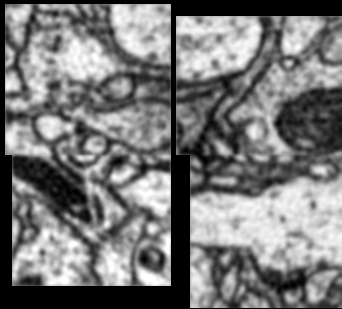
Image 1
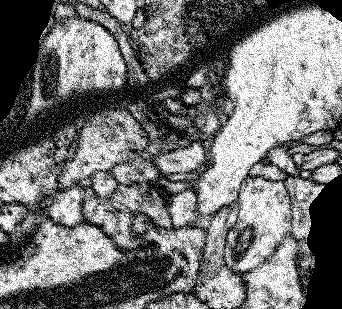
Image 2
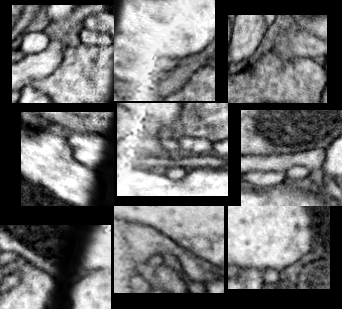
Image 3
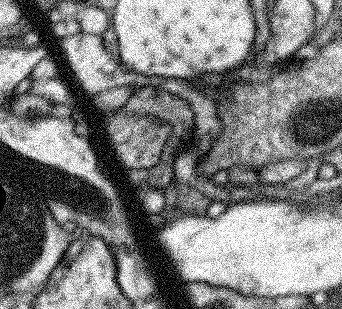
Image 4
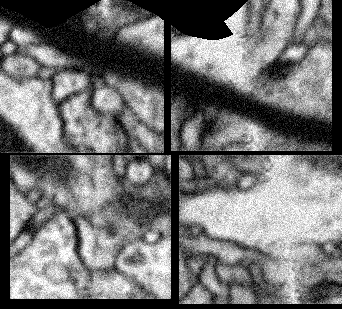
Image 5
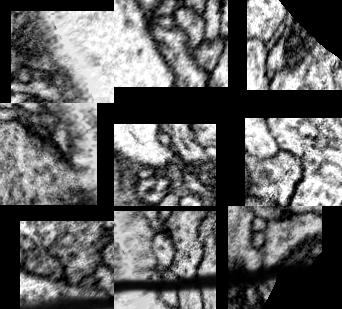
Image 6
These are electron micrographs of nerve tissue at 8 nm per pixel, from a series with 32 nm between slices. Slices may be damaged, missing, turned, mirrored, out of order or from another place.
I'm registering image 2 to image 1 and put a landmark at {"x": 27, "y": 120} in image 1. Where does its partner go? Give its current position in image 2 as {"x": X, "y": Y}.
{"x": 44, "y": 227}

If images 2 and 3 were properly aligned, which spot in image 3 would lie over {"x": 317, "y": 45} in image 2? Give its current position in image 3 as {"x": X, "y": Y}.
{"x": 266, "y": 233}

